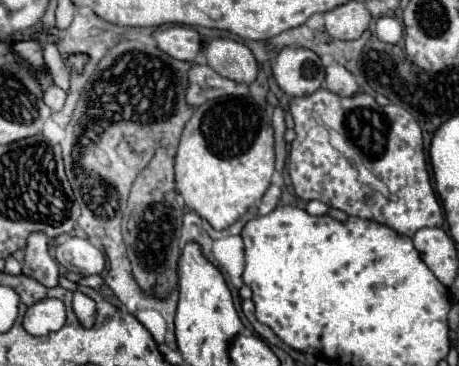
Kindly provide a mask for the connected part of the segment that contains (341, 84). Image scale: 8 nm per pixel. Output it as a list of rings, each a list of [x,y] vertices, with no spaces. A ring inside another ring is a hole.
[[[339,64],[327,68],[325,86],[327,86],[327,90],[331,90],[331,92],[335,92],[339,96],[353,96],[359,90],[353,74],[347,68],[339,66]]]

